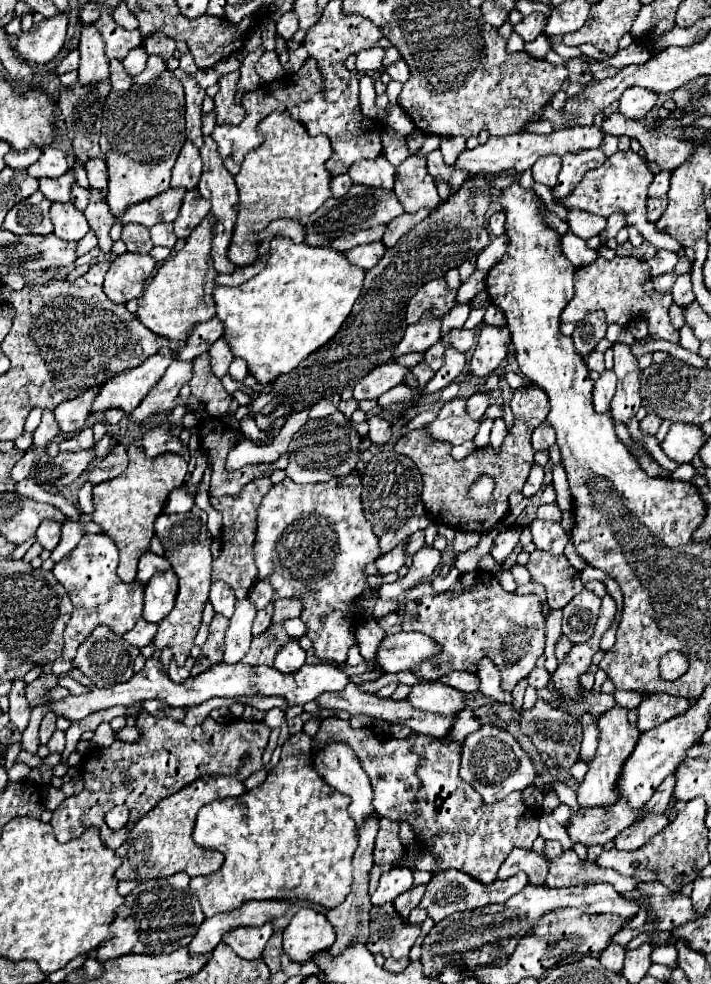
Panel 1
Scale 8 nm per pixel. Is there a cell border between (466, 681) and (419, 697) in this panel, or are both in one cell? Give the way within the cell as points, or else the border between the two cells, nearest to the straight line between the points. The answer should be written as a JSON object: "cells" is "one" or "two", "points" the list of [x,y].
{"cells":"two","points":[[439,679],[439,681],[443,682],[446,686],[452,686],[452,688],[461,690],[462,692],[466,693]]}

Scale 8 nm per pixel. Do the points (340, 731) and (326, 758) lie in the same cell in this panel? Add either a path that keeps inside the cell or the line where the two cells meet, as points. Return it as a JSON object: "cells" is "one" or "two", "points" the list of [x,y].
{"cells":"two","points":[[314,754],[318,750],[325,748],[330,740],[351,746],[356,756],[360,759],[364,772],[370,777],[374,791],[373,805],[376,816]]}

